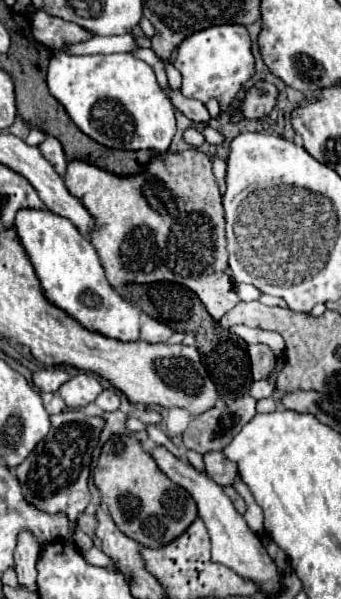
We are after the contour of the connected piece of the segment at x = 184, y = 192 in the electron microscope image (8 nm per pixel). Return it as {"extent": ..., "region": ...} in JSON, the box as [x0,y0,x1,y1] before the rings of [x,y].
{"extent":[65,149,241,321],"region":[[[187,149],[179,153],[157,153],[137,175],[115,175],[87,161],[73,159],[67,165],[65,185],[77,199],[83,199],[83,205],[95,215],[95,223],[99,223],[99,231],[91,235],[91,243],[97,249],[105,275],[113,287],[121,283],[173,281],[195,291],[215,321],[241,301],[227,271],[225,211],[219,185],[211,169],[211,159],[203,151]]]}

